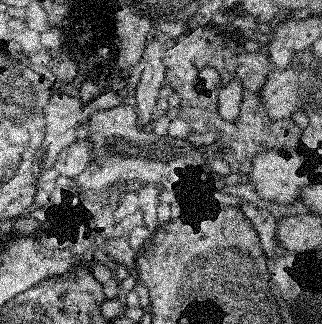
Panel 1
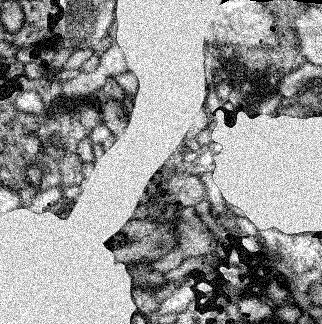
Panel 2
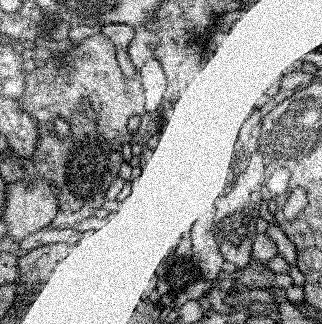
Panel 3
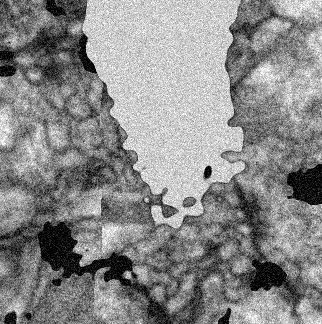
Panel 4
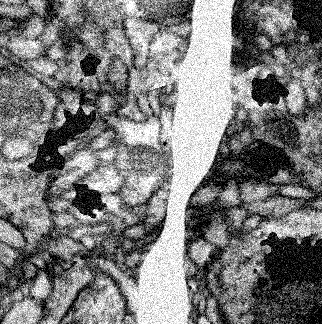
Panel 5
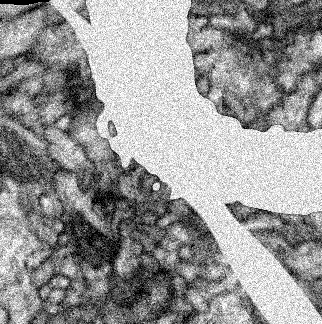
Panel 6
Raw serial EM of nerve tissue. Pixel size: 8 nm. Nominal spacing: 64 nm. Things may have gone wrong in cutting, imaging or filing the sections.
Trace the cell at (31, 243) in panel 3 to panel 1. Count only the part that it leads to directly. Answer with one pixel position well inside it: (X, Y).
(266, 226)

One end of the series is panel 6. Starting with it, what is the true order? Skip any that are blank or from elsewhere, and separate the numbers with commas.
6, 3, 5, 1, 4, 2

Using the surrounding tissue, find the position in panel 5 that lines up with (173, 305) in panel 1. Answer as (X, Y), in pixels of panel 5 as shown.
(247, 312)

